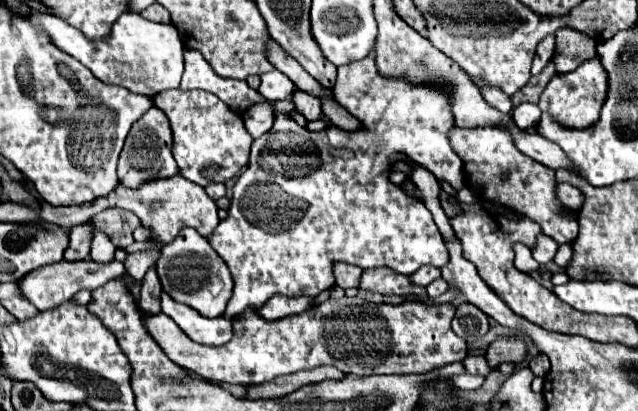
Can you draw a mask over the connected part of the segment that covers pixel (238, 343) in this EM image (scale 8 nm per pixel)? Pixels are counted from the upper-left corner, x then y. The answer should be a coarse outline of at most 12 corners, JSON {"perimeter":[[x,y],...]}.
{"perimeter":[[328,299],[268,321],[222,347],[144,319],[196,377],[260,385],[334,365],[428,373],[466,357],[450,303]]}

